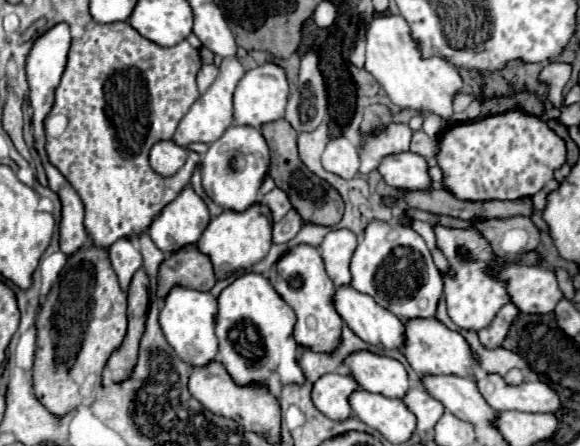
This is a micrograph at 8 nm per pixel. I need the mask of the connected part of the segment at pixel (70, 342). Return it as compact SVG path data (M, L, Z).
M89 246L67 258L67 264L51 288L37 316L37 352L33 366L33 392L37 400L55 416L65 416L79 406L91 406L101 390L101 376L109 356L119 350L127 334L127 294L119 288L115 270L105 250Z

